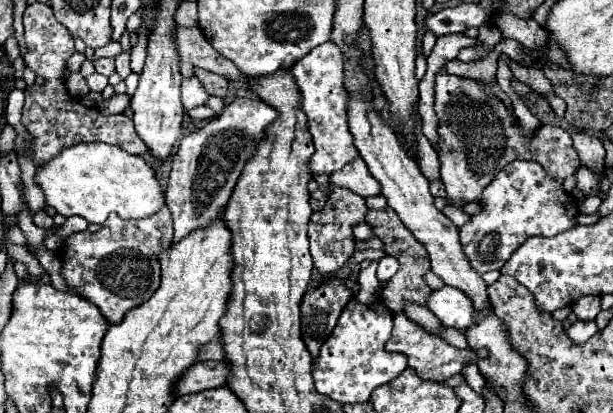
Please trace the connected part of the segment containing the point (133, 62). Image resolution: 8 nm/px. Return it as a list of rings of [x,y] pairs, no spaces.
[[[142,22],[140,29],[138,31],[138,42],[132,47],[132,58],[130,58],[130,66],[132,66],[132,70],[136,70],[138,74],[140,74],[140,70],[142,70],[142,66],[144,66],[146,59],[146,49],[147,49],[147,31],[145,27],[145,23]]]

